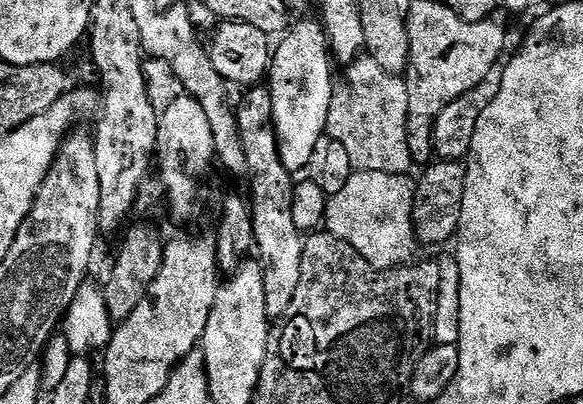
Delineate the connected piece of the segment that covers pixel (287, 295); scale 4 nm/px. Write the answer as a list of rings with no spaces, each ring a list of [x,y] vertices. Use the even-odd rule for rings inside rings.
[[[258,84],[246,89],[244,94],[245,99],[239,104],[236,103],[235,113],[238,120],[239,140],[243,144],[244,155],[247,158],[249,174],[247,184],[249,184],[250,194],[248,197],[251,199],[253,215],[255,254],[263,272],[267,312],[270,319],[277,320],[287,312],[295,296],[295,288],[299,286],[303,234],[295,228],[295,222],[291,220],[295,178],[287,168],[283,168],[283,160],[279,156],[277,135],[273,133],[273,109],[268,89]]]

